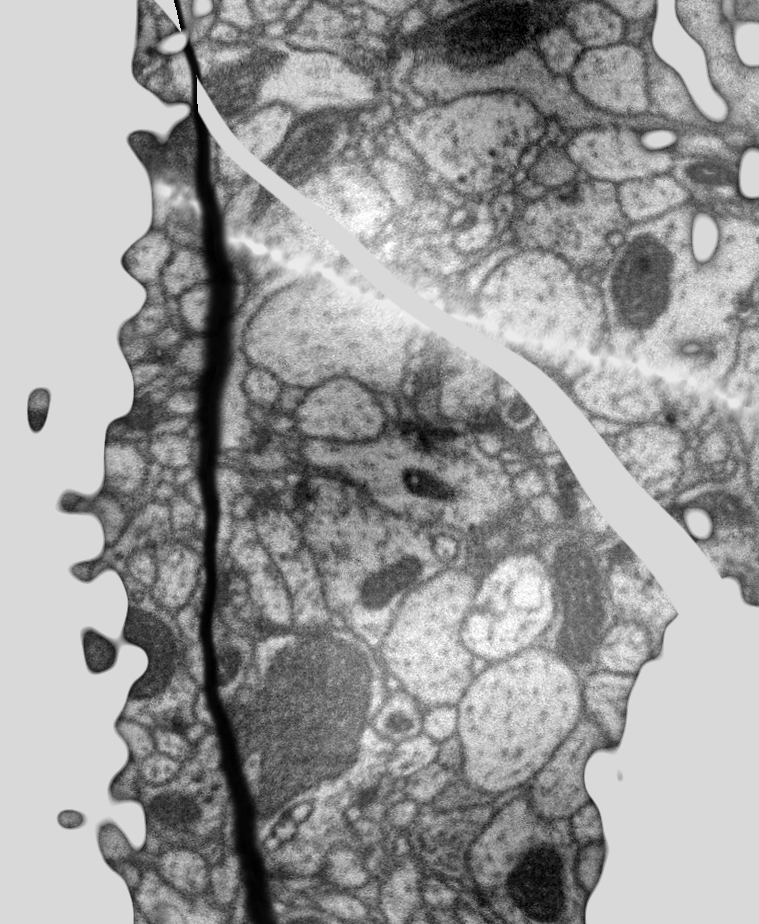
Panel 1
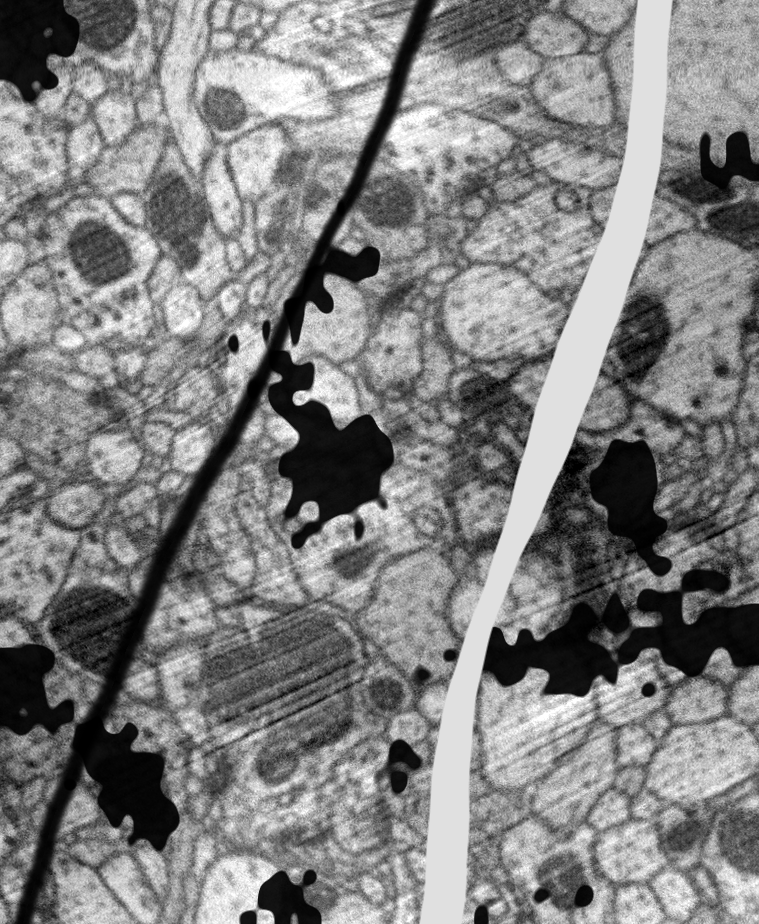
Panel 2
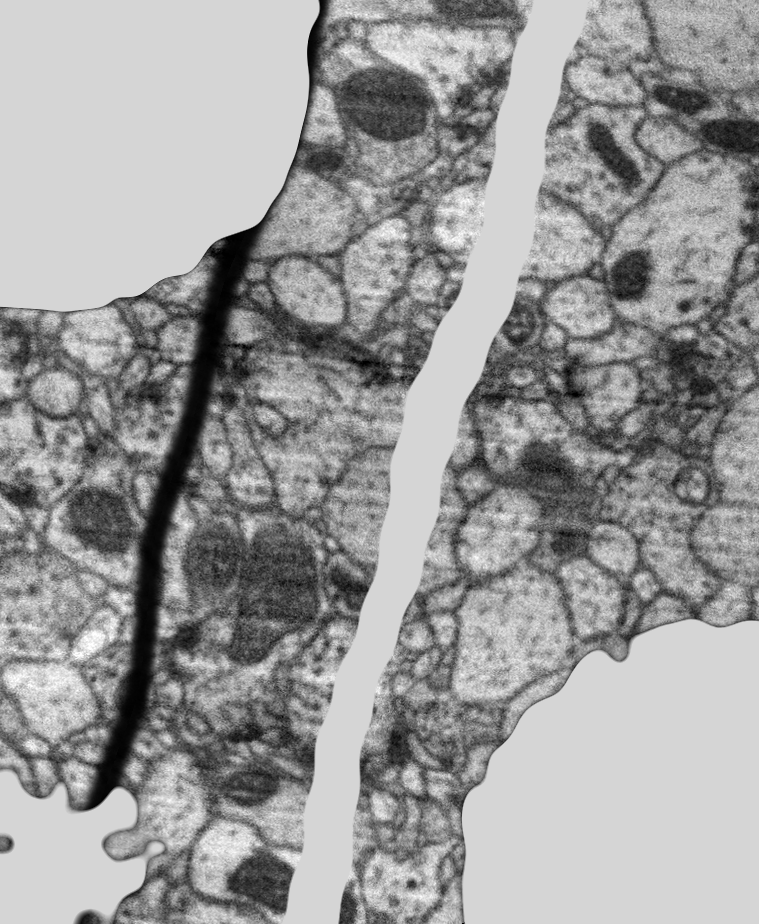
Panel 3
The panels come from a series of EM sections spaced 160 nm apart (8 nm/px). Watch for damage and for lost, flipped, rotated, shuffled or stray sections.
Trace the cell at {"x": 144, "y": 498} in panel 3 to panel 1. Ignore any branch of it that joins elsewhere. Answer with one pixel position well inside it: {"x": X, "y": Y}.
{"x": 178, "y": 569}

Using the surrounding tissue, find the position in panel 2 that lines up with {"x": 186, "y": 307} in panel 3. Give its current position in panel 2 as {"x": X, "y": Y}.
{"x": 188, "y": 421}

